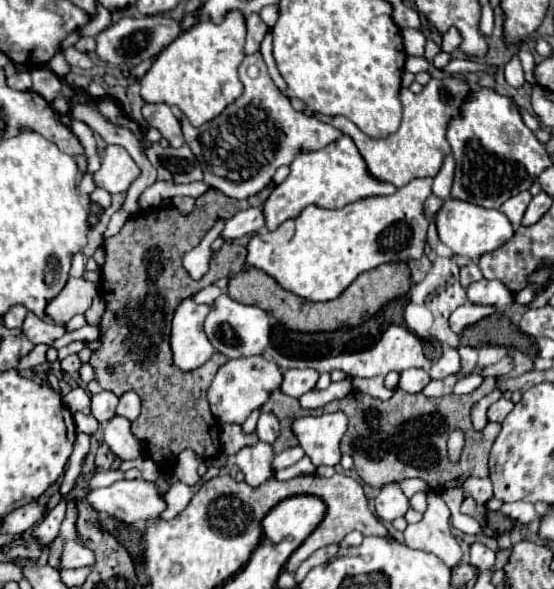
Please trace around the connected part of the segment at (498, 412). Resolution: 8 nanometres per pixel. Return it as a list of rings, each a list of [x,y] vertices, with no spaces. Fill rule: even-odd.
[[[500,398],[498,402],[494,402],[494,404],[488,408],[488,420],[490,420],[490,422],[502,422],[512,408],[514,408],[514,404],[512,404],[510,400]]]

